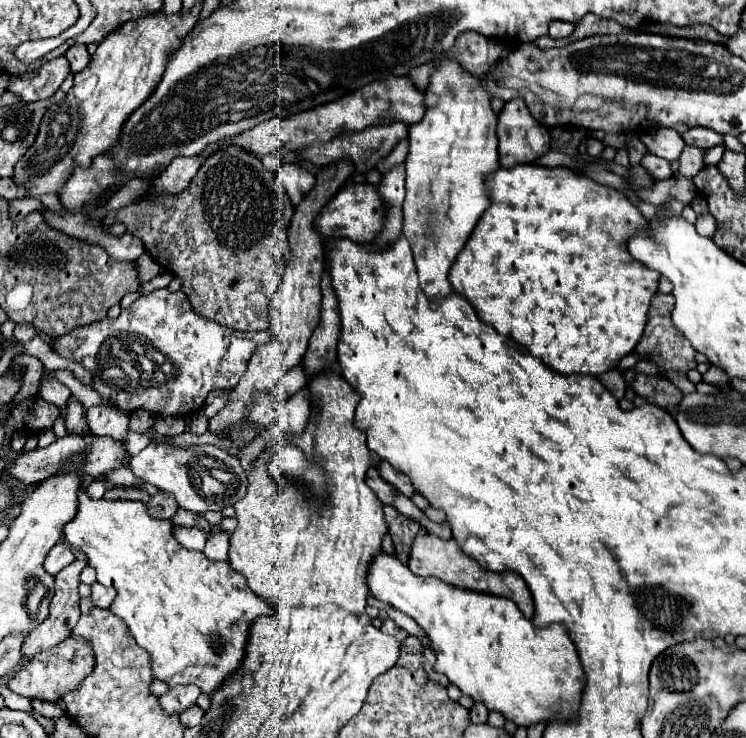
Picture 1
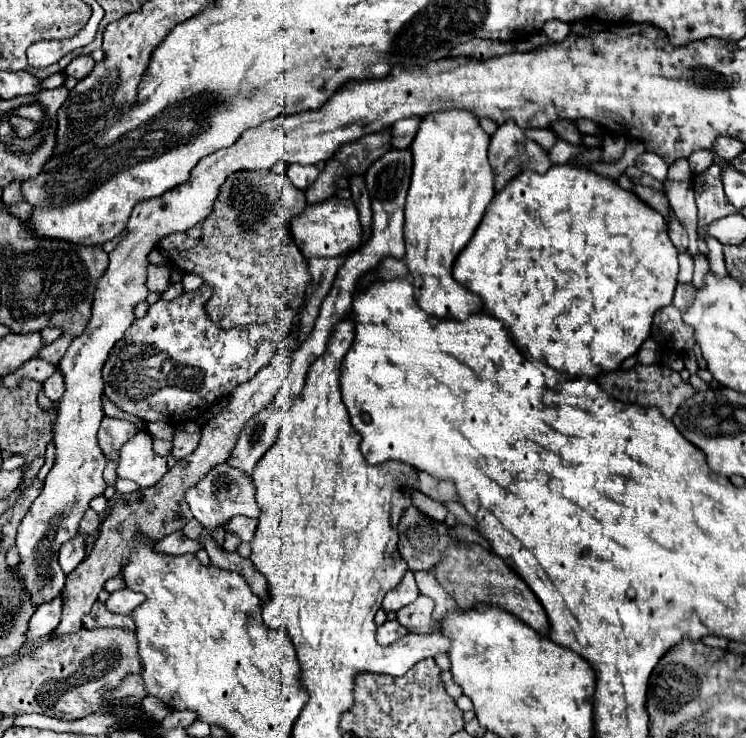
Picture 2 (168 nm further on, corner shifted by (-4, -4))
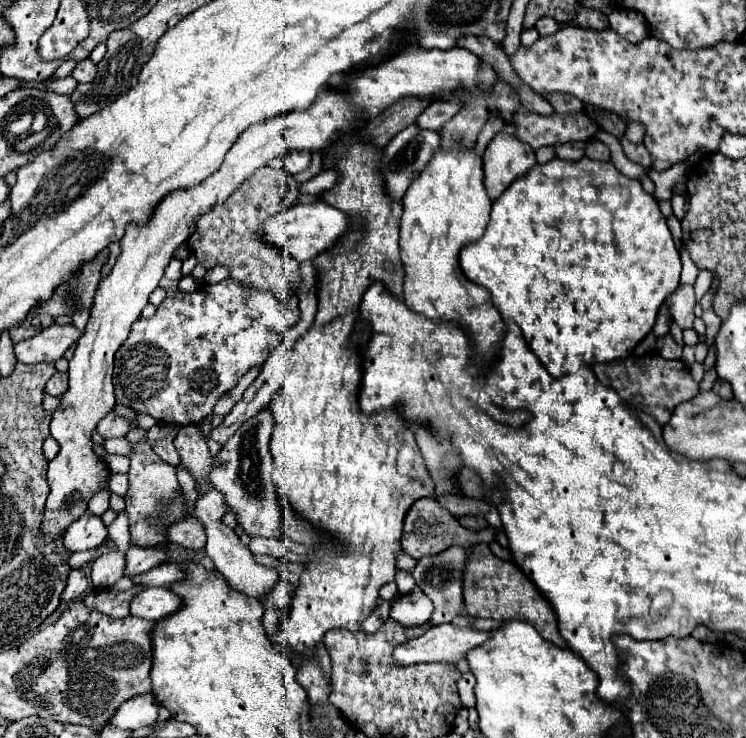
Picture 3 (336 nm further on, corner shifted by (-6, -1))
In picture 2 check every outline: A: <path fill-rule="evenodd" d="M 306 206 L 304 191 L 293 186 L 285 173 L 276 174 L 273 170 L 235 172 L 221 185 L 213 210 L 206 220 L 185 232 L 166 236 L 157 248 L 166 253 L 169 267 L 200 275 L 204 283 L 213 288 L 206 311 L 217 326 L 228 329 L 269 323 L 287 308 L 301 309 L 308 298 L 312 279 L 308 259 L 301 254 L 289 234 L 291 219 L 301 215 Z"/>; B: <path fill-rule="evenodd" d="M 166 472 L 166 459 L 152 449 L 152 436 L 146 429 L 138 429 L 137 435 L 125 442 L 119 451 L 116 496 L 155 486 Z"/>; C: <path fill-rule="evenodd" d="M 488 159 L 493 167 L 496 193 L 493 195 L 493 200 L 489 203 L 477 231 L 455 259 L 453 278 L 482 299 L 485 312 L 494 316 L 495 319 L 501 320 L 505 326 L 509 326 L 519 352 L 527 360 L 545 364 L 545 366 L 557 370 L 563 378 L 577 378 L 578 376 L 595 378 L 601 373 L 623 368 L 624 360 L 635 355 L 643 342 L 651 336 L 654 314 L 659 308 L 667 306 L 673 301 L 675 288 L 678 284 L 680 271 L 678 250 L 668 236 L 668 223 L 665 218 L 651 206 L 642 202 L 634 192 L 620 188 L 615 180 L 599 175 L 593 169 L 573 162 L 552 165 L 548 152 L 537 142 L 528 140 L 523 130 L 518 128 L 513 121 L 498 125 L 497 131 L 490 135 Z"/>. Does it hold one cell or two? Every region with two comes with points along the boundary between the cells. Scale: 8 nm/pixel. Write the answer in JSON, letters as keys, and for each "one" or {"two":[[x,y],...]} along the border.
{"A":"one","B":{"two":[[117,477],[134,481],[140,488]]},"C":{"two":[[551,164],[543,172],[522,170],[496,192]]}}

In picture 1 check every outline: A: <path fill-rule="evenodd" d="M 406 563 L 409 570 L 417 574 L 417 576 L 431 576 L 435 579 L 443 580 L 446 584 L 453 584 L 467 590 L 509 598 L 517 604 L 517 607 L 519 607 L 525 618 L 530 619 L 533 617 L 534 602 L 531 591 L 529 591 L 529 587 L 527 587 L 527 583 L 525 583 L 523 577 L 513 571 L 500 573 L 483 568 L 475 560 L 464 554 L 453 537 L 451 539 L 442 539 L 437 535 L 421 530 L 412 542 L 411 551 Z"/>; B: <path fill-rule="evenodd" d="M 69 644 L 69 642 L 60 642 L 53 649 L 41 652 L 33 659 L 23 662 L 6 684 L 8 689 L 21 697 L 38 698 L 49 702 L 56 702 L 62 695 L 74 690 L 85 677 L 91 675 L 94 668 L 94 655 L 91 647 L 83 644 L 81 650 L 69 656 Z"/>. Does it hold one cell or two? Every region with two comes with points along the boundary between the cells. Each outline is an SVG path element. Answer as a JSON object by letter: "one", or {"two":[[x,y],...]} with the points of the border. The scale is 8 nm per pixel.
{"A":"one","B":"one"}

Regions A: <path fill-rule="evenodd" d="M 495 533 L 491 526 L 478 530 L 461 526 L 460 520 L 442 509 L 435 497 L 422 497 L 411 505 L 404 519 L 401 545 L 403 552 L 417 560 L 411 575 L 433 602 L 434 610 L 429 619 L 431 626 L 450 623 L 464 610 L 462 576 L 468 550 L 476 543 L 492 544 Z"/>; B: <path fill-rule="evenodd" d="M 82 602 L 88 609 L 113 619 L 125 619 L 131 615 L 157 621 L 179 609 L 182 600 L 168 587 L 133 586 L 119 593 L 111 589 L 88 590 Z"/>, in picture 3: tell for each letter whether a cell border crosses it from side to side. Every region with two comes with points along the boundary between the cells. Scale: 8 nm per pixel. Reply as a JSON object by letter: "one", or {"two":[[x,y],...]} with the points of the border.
{"A":{"two":[[468,549],[454,545],[437,554],[421,556],[417,560]]},"B":{"two":[[139,587],[128,601],[130,614]]}}

